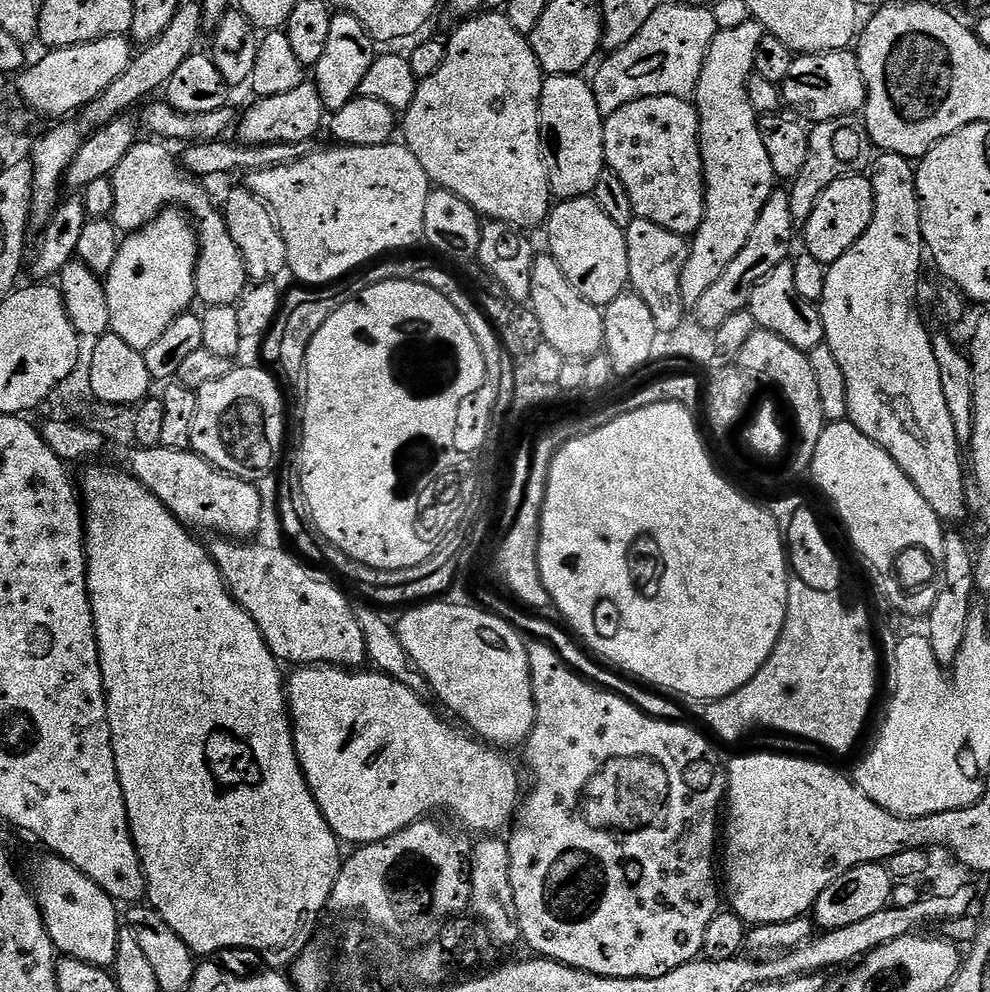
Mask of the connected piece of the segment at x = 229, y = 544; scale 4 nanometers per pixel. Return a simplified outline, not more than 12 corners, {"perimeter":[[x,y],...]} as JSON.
{"perimeter":[[213,540],[277,660],[359,669],[353,605],[291,551]]}

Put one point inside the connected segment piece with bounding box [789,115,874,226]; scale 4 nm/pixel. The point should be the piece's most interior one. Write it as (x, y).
(842, 147)

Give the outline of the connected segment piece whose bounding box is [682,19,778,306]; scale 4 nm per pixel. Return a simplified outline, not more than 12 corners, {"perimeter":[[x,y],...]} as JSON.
{"perimeter":[[717,31],[698,78],[706,210],[682,270],[698,298],[778,184],[748,93],[764,35]]}

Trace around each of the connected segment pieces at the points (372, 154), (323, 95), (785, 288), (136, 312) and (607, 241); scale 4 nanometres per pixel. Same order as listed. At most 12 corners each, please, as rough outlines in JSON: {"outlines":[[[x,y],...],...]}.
{"outlines":[[[403,143],[246,176],[288,272],[328,286],[424,235]],[[349,12],[332,18],[314,83],[329,113],[356,97],[378,55]],[[774,266],[747,311],[757,329],[809,353],[824,343],[819,307]],[[165,207],[104,280],[110,332],[141,353],[196,300],[193,221]],[[591,196],[549,212],[547,251],[591,304],[629,287],[624,229]]]}

